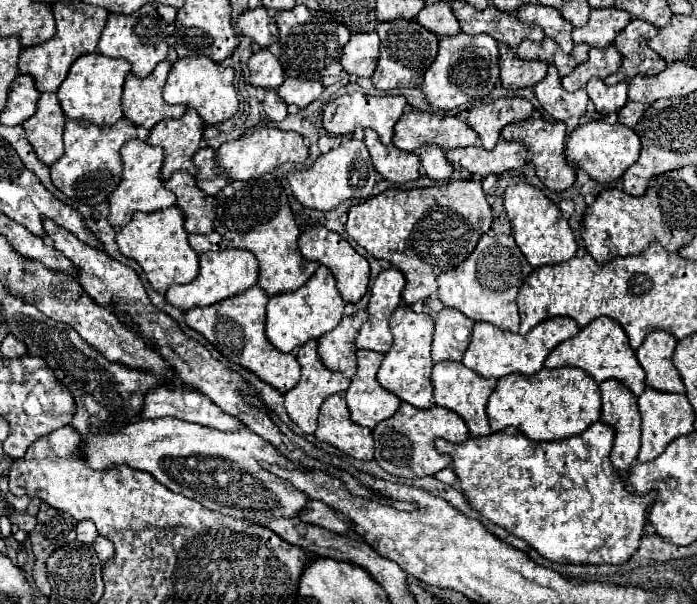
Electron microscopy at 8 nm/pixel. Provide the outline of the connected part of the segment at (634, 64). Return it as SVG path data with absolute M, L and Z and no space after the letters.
M631 18L631 22L615 38L615 46L623 54L623 64L615 74L605 78L607 84L615 84L623 78L633 78L637 74L659 74L667 68L665 58L653 54L653 50L649 50L647 46L647 38L655 30L657 28L653 24L643 22L639 18Z

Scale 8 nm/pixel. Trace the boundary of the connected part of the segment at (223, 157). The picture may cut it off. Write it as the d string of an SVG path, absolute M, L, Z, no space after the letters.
M263 126L263 128L255 130L251 136L221 144L221 148L217 150L217 170L221 174L231 176L233 180L249 180L249 178L257 178L265 172L271 172L273 168L281 166L283 162L305 162L307 154L309 154L309 150L307 150L307 144L301 134L279 130L275 126Z

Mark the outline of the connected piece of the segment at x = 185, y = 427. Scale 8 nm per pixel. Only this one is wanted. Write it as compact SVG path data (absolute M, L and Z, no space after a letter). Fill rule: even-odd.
M177 418L135 420L121 430L101 430L85 436L83 452L89 466L95 470L119 464L145 470L169 490L193 498L211 510L243 520L265 522L269 518L295 518L309 502L305 492L261 466L277 464L293 468L295 464L249 428L241 428L239 432L219 432Z

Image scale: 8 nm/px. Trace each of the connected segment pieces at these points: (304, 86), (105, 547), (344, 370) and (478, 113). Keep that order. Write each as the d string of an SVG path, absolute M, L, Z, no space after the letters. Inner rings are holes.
M287 78L279 86L279 96L285 100L285 104L297 104L299 108L305 108L313 100L317 100L323 94L321 80L303 80L303 78Z
M99 534L99 538L93 542L93 546L95 546L97 556L101 558L101 562L103 562L103 564L113 556L113 544L111 544L105 536L101 536L101 534Z
M357 310L351 316L343 316L337 328L319 338L319 356L327 368L341 372L345 378L355 376L357 370L355 338L365 322L367 312Z
M507 96L495 98L485 104L477 104L469 110L467 124L479 134L483 148L491 150L497 144L501 128L515 120L525 120L533 112L533 104L527 98Z

